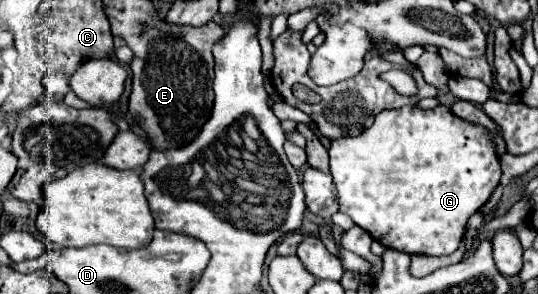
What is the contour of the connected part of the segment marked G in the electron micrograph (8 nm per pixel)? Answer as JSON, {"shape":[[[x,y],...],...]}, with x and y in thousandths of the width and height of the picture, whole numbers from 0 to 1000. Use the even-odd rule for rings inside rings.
{"shape":[[[775,361],[712,374],[675,456],[619,476],[612,531],[630,721],[645,728],[712,837],[757,864],[827,871],[846,857],[868,748],[909,680],[931,612],[928,531],[905,442],[849,401],[831,361],[805,374],[783,374]]]}

